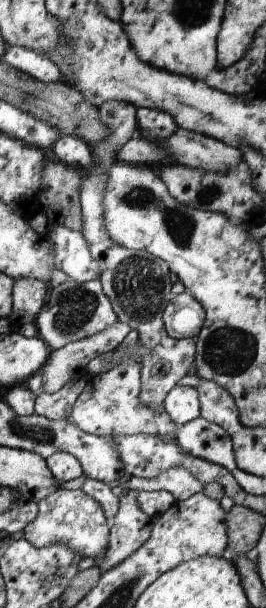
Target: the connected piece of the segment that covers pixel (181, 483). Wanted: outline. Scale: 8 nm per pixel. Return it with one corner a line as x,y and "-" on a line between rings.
186,466
171,467
153,479
126,473
120,479
111,482
109,486
118,497
126,490
142,490
143,492
168,490
176,501
188,500
203,491
202,483
188,472

